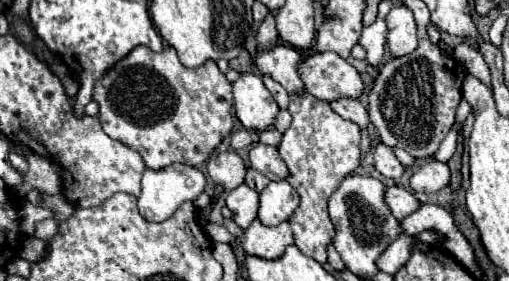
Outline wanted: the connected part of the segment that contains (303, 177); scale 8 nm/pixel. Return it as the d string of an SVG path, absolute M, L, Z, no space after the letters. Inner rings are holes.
M312 94L290 96L288 112L292 114L292 124L284 132L278 152L288 166L286 182L298 192L300 204L292 214L294 244L306 254L326 264L326 248L334 240L334 226L328 216L328 198L340 182L360 166L360 128L340 118L330 104L316 100Z

